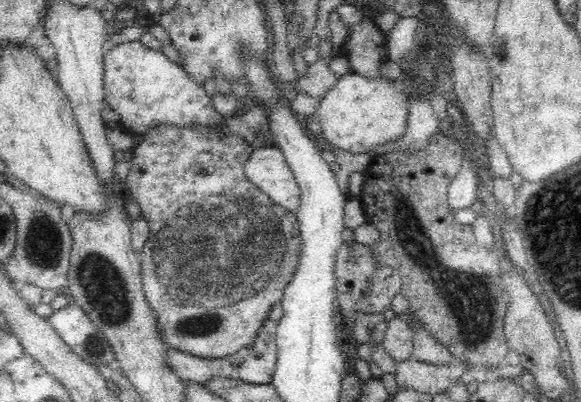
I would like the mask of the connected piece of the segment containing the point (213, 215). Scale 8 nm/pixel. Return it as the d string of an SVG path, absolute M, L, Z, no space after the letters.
M193 123L191 127L178 125L159 125L151 127L142 134L143 140L132 149L132 159L129 161L129 173L126 183L120 185L125 196L133 197L139 204L141 214L149 224L149 237L139 258L142 267L142 288L153 312L155 312L158 331L163 336L163 342L169 347L188 355L206 359L228 358L237 354L243 347L253 345L262 325L267 321L271 308L282 300L285 288L293 274L297 271L297 264L302 248L299 222L296 213L287 211L277 205L267 194L255 187L244 172L245 162L249 159L255 145L247 144L241 136L223 136L219 128L210 125Z

